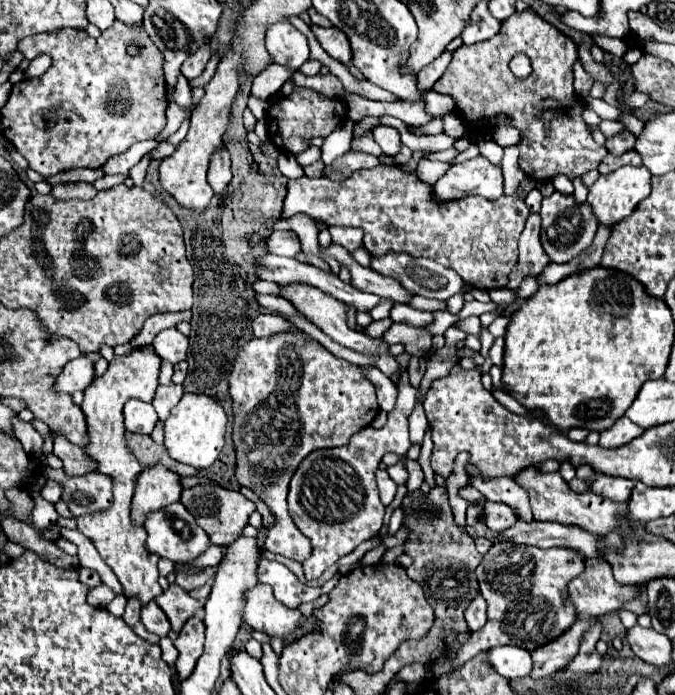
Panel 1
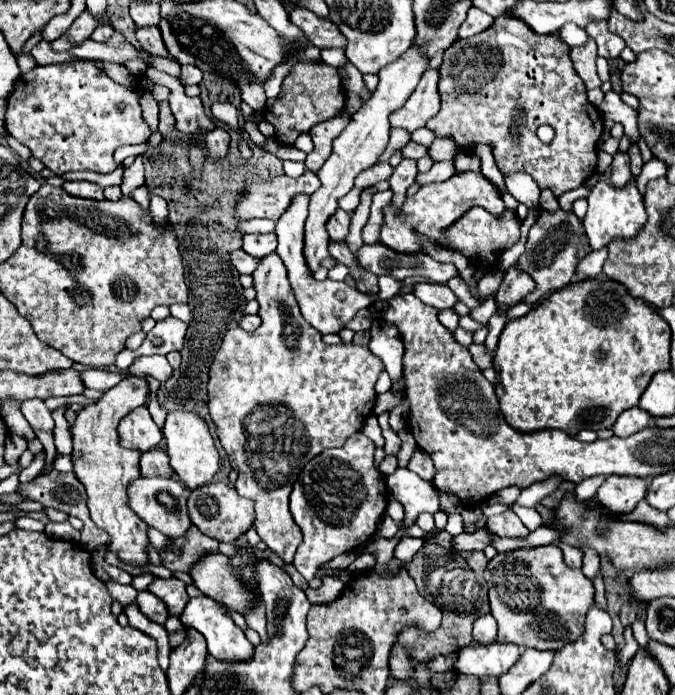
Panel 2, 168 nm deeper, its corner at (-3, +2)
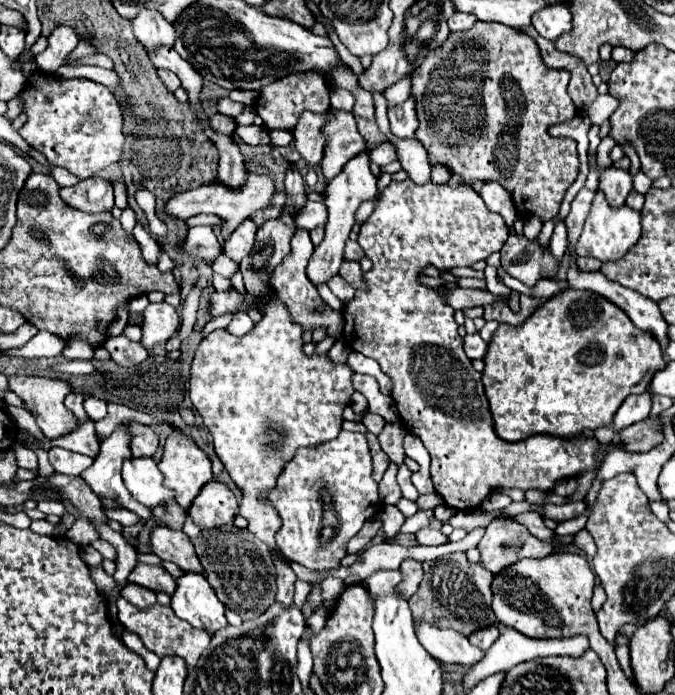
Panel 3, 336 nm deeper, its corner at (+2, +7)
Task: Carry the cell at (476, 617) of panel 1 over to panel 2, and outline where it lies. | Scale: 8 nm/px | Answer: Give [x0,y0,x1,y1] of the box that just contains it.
[474,613,496,645]

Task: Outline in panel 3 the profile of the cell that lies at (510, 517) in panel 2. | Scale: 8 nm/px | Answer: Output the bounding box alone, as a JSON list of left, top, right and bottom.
[477,520,555,574]

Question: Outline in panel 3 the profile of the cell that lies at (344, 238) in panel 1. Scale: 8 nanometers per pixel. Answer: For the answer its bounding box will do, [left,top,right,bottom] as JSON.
[295,202,327,230]

